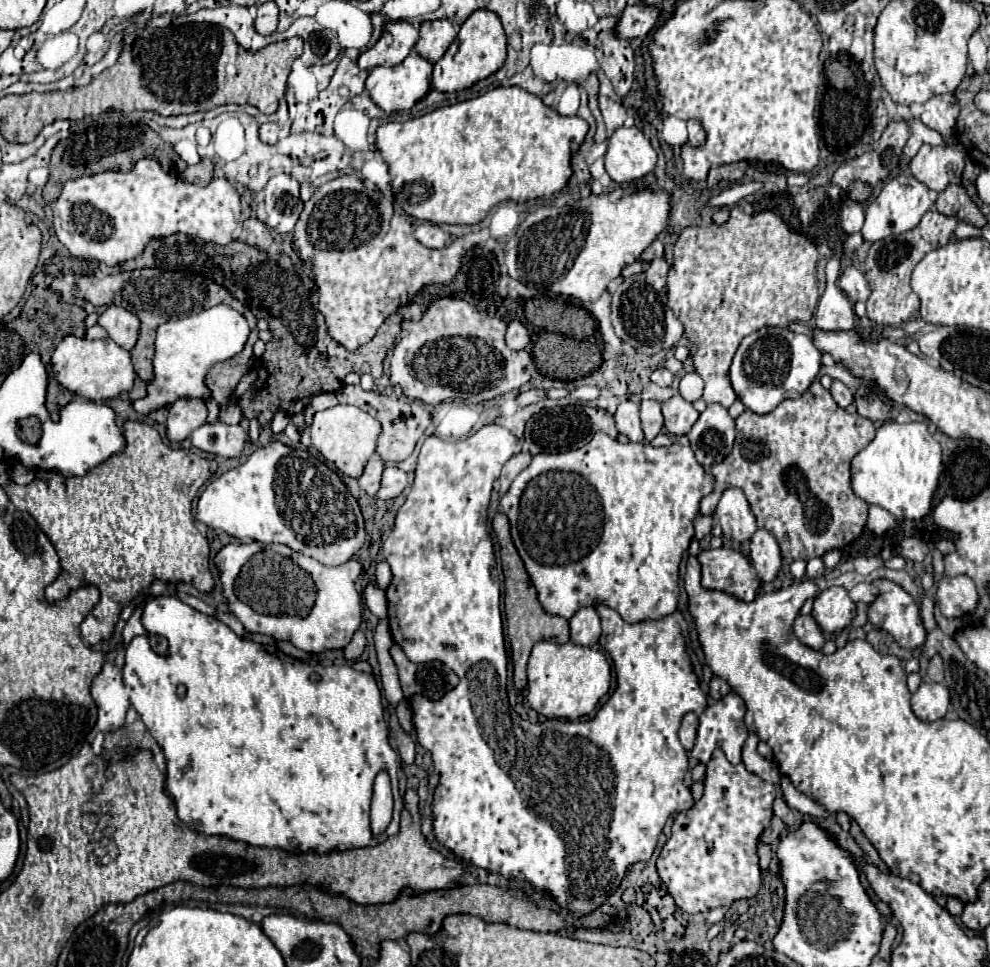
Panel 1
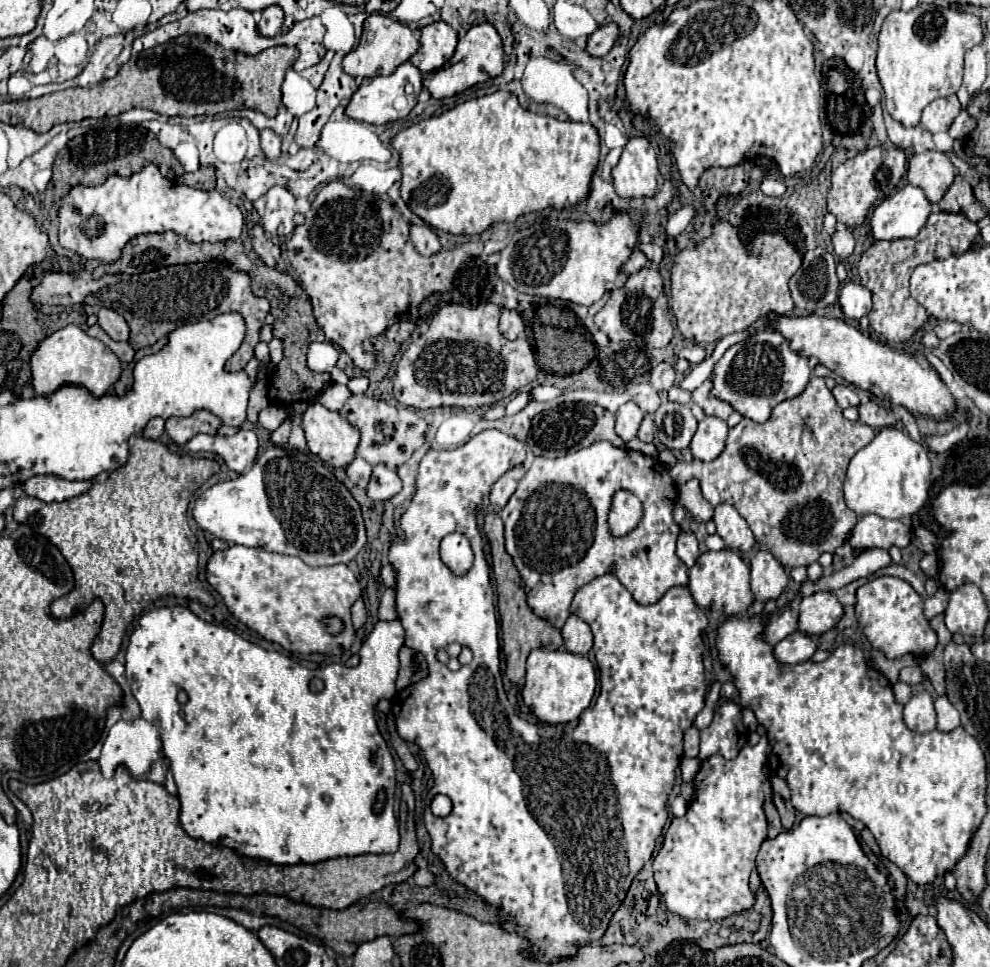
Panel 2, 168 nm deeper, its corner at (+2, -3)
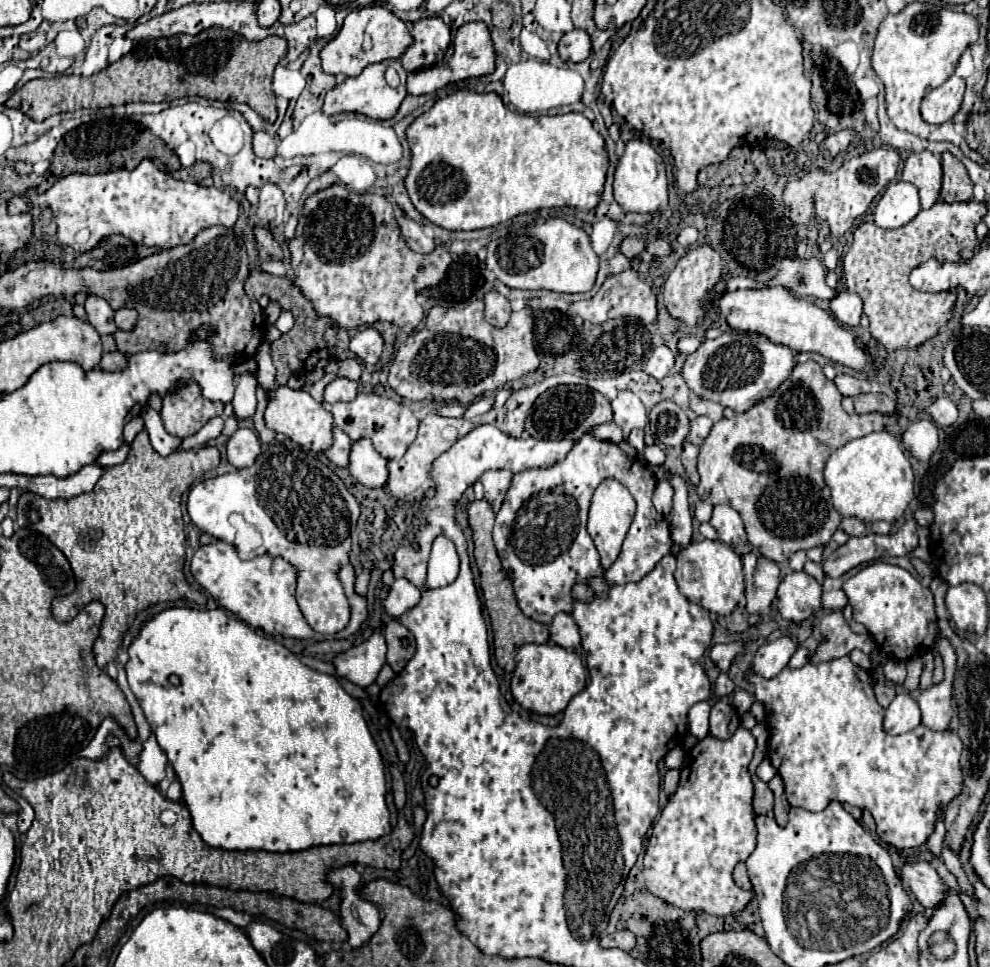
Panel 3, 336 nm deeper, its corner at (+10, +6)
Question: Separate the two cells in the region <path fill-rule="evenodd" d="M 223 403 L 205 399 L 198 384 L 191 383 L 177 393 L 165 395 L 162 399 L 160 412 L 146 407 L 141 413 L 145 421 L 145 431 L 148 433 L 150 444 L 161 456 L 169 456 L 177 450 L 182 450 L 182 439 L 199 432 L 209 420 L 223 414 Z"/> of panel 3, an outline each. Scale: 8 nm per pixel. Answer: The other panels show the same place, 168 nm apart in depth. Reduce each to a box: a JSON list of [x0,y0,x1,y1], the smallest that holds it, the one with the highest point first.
[[160,383,223,439],[140,407,182,456]]

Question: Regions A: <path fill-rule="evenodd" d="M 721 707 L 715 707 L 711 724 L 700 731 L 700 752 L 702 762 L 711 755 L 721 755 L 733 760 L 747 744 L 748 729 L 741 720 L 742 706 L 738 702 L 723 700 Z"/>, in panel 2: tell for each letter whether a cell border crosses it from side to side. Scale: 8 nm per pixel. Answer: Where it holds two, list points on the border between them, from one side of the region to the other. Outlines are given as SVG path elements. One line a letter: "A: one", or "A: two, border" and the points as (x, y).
A: one

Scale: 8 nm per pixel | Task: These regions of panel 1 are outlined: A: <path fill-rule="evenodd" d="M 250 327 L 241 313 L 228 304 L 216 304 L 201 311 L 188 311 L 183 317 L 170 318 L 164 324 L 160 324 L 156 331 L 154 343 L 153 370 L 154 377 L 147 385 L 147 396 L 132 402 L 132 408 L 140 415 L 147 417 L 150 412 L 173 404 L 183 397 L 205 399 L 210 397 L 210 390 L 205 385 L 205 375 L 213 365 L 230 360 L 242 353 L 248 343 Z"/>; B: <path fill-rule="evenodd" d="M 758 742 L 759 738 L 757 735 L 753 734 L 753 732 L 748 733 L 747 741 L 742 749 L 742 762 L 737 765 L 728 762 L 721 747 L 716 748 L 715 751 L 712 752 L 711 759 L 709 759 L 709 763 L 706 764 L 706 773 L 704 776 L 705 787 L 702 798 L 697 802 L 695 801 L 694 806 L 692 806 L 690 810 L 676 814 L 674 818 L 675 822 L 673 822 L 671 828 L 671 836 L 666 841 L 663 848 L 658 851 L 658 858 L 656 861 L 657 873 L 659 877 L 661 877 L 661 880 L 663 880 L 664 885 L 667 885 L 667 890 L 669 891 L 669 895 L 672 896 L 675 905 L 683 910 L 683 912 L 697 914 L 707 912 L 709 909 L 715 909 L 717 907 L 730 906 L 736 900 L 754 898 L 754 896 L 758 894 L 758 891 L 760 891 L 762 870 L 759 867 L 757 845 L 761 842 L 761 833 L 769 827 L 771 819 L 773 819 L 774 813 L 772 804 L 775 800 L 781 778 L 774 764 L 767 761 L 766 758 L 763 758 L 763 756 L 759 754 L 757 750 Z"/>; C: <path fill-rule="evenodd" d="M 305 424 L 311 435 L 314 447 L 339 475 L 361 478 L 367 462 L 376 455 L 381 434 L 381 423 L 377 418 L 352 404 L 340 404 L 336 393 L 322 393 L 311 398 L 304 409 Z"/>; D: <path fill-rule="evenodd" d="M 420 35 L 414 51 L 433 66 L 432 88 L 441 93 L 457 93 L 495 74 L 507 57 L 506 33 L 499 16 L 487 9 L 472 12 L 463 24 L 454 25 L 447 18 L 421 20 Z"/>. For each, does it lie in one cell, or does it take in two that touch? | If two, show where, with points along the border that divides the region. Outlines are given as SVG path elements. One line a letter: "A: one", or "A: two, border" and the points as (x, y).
A: one
B: two, border (742, 761), (742, 764), (749, 771), (777, 787)
C: two, border (338, 403), (318, 410), (312, 416), (311, 423), (307, 426)
D: two, border (459, 26), (456, 36), (434, 64)

